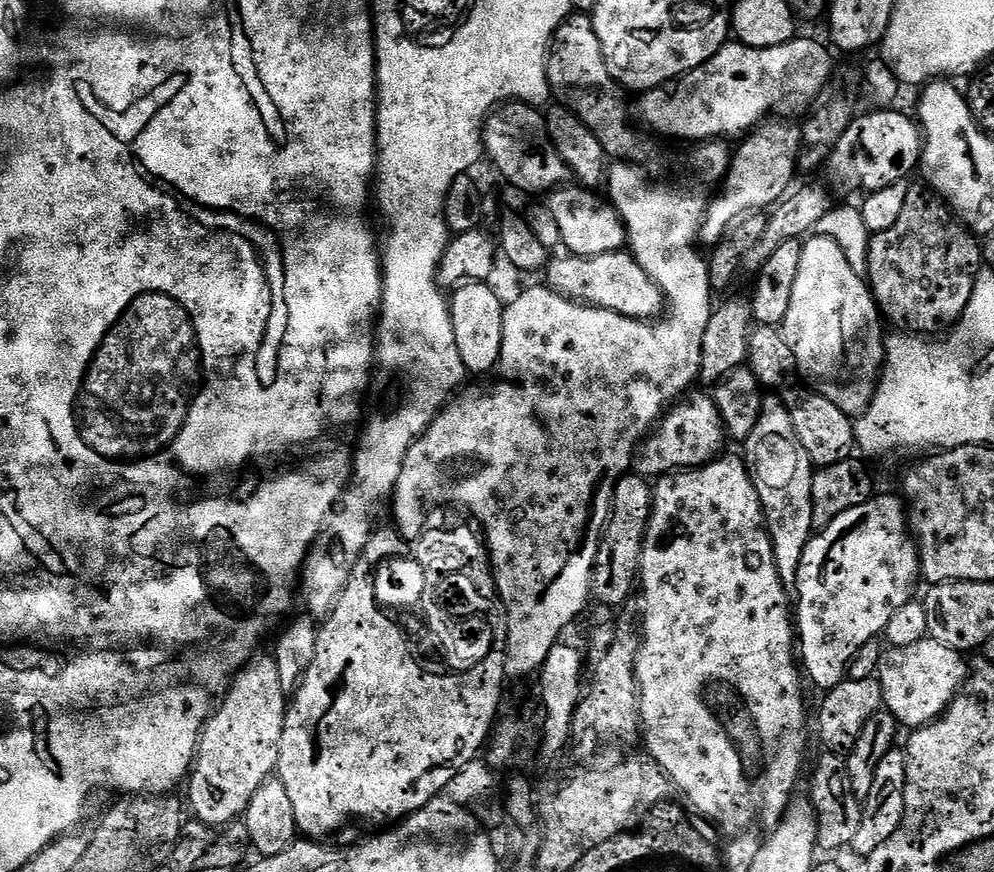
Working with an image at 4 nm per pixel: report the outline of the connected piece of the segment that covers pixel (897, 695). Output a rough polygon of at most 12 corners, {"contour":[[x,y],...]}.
{"contour":[[931,638],[889,647],[878,669],[897,725],[925,728],[964,687],[969,661]]}

